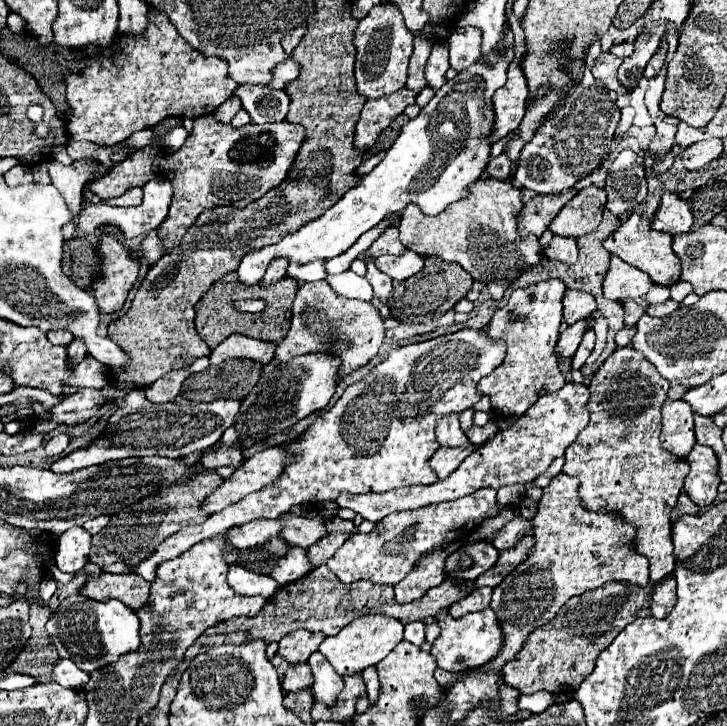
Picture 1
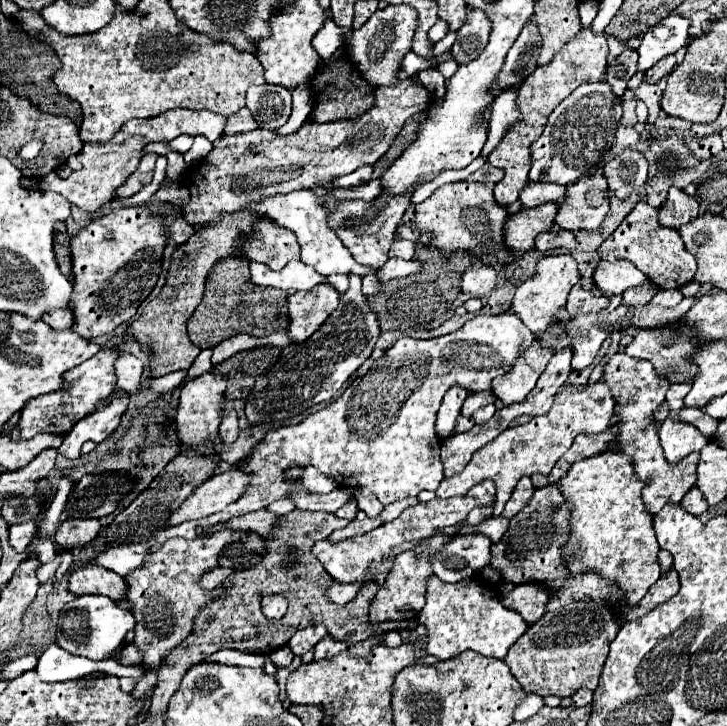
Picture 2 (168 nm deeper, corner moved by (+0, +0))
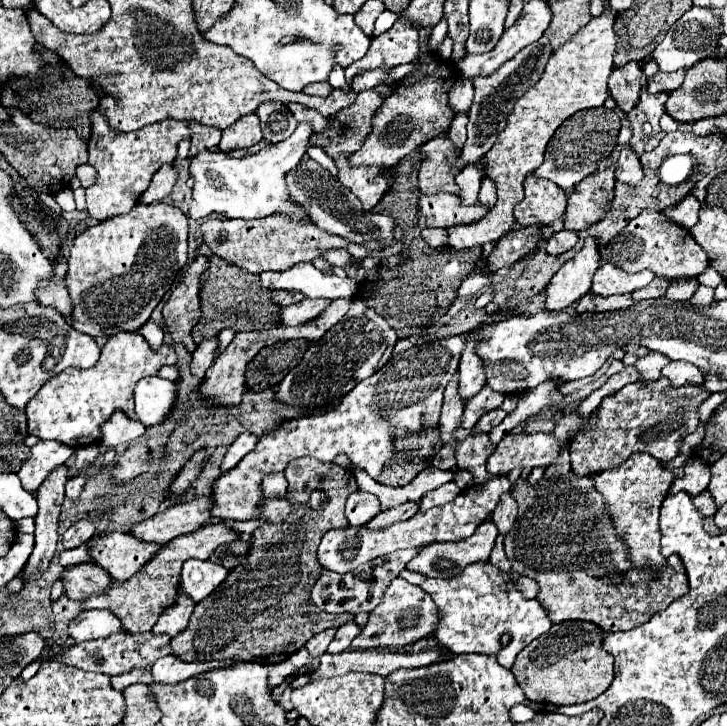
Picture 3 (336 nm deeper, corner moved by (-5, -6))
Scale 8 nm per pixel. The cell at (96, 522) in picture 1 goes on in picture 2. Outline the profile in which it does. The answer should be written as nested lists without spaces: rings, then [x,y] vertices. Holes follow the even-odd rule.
[[[66,519],[58,527],[54,539],[60,545],[60,549],[70,549],[70,547],[84,547],[92,539],[96,539],[100,531],[100,521],[98,519]]]

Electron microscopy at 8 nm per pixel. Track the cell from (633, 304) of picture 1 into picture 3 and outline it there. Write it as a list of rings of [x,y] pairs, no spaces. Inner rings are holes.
[[[655,277],[649,285],[637,289],[637,291],[633,293],[633,299],[635,299],[635,301],[643,301],[643,299],[659,299],[659,297],[665,295],[669,283],[671,283],[671,281],[665,279],[665,277]]]

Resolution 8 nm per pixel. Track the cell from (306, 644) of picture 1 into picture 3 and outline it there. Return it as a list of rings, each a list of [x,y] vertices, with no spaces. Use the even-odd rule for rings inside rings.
[[[331,627],[331,629],[325,629],[325,631],[321,631],[321,633],[317,633],[317,635],[313,635],[309,641],[307,641],[307,651],[311,653],[311,657],[319,657],[319,655],[323,655],[325,651],[327,651],[327,645],[331,643],[331,639],[335,637],[335,627]]]

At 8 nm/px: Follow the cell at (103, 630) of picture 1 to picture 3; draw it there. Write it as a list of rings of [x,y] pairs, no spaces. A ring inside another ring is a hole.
[[[91,609],[91,611],[81,611],[71,623],[69,623],[69,635],[75,639],[75,643],[91,641],[91,639],[101,639],[111,633],[123,631],[123,625],[119,619],[103,609]]]

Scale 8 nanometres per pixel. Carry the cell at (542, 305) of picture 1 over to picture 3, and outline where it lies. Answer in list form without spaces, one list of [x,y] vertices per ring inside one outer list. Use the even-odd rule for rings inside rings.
[[[587,237],[583,249],[573,259],[569,259],[549,281],[545,309],[561,311],[579,301],[591,289],[591,279],[599,269],[599,265],[601,265],[599,243],[597,239]]]

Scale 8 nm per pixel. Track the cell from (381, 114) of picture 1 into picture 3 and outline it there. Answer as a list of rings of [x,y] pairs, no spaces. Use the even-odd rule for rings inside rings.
[[[419,29],[419,45],[421,51],[417,55],[417,59],[413,63],[417,63],[419,67],[413,69],[399,85],[397,89],[385,99],[385,103],[377,109],[375,117],[373,117],[373,131],[367,137],[365,145],[351,155],[349,163],[353,167],[357,165],[385,165],[385,167],[393,167],[397,165],[405,155],[409,155],[411,151],[415,151],[419,145],[423,145],[425,141],[429,141],[435,135],[441,135],[451,119],[453,119],[453,109],[449,105],[449,91],[455,85],[455,81],[459,79],[459,69],[453,63],[451,69],[451,61],[449,59],[441,59],[439,55],[435,55],[435,51],[431,51],[427,47],[431,37],[431,31],[421,31]]]

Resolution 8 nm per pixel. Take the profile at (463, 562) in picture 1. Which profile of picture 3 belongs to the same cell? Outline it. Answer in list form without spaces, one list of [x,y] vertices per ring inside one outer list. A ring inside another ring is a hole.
[[[485,521],[477,527],[477,531],[459,543],[435,543],[425,545],[419,555],[415,555],[409,563],[409,571],[417,571],[427,577],[451,579],[459,575],[467,565],[475,561],[487,561],[489,553],[495,545],[497,527],[491,521]]]

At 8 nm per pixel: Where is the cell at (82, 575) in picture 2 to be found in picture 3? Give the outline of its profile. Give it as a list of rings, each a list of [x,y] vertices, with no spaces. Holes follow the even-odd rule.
[[[81,563],[65,569],[61,581],[69,599],[85,601],[87,597],[103,593],[109,587],[111,577],[107,571],[103,571],[103,567],[97,567],[95,563]]]

